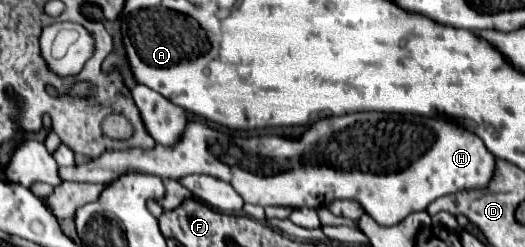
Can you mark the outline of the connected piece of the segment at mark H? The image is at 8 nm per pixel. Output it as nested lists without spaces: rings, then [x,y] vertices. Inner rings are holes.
[[[358,112],[350,116],[330,116],[316,122],[298,140],[288,140],[274,134],[258,136],[232,136],[210,128],[198,120],[186,124],[184,134],[172,146],[156,144],[150,150],[126,148],[110,150],[98,158],[72,168],[60,168],[62,180],[76,182],[100,182],[110,184],[128,172],[156,174],[160,178],[180,180],[188,174],[208,174],[228,182],[244,202],[258,206],[290,206],[290,208],[324,208],[332,200],[358,200],[366,214],[370,214],[380,226],[394,226],[408,214],[426,210],[430,202],[440,196],[462,190],[484,190],[496,174],[496,158],[472,132],[462,132],[456,124],[446,120],[410,116],[410,114],[384,114],[384,112]]]

